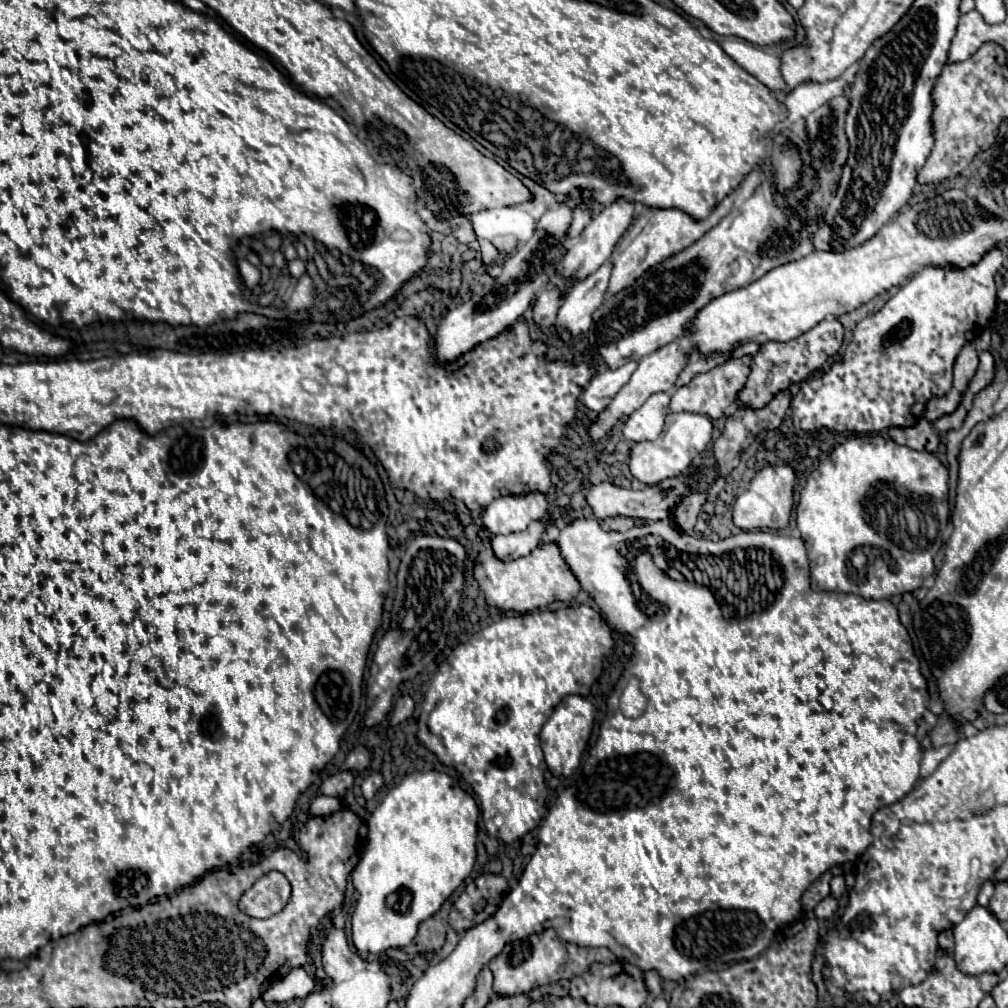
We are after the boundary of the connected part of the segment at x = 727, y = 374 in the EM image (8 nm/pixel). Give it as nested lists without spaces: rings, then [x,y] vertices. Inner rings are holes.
[[[741,357],[741,359],[729,359],[723,365],[717,365],[715,369],[697,375],[689,385],[683,385],[679,389],[675,389],[675,393],[671,395],[671,403],[669,409],[673,413],[681,413],[681,411],[689,411],[689,413],[705,413],[711,419],[719,419],[723,417],[725,409],[729,405],[735,403],[737,393],[743,389],[747,373],[751,367],[751,357]]]

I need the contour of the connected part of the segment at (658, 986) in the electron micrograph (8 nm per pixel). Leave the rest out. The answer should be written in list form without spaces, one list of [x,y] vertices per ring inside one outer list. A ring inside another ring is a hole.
[[[645,971],[645,973],[643,973],[643,979],[645,979],[647,991],[649,991],[653,997],[659,997],[659,995],[663,993],[663,979],[659,977],[657,971]]]

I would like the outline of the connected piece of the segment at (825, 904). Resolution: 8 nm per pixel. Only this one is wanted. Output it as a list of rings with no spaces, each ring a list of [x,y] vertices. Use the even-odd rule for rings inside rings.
[[[827,897],[827,899],[823,899],[817,907],[815,907],[815,915],[819,917],[819,919],[829,919],[829,917],[833,917],[835,913],[837,913],[837,899],[835,897]]]

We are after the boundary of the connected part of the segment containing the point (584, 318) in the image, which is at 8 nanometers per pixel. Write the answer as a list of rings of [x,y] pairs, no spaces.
[[[611,261],[603,263],[585,281],[573,285],[571,293],[565,297],[565,303],[557,311],[555,327],[561,327],[571,333],[571,337],[581,337],[591,325],[591,313],[603,303],[607,281],[611,275]]]

